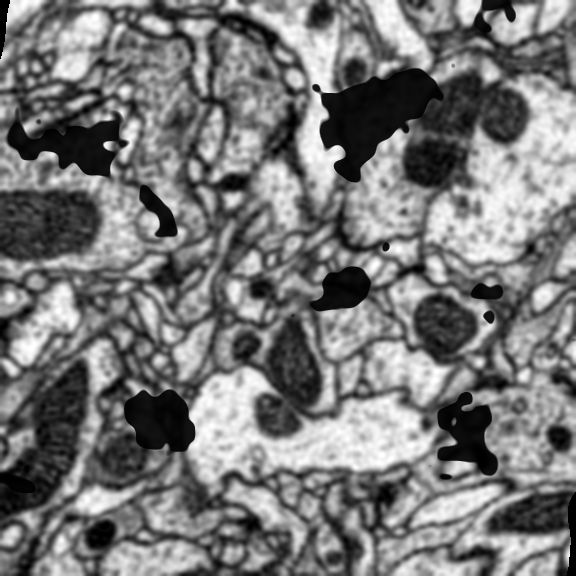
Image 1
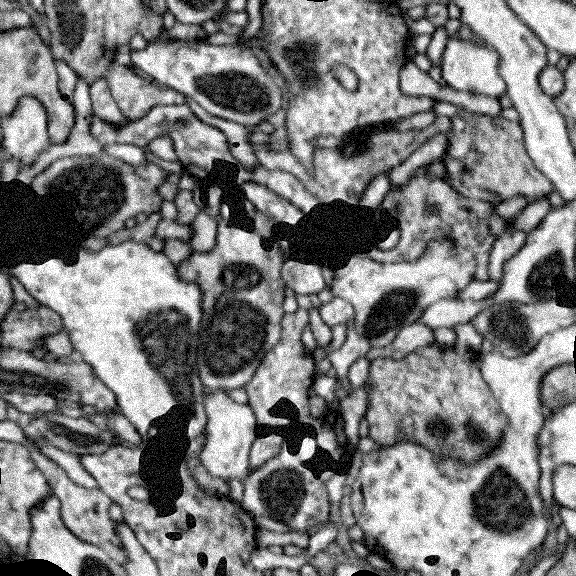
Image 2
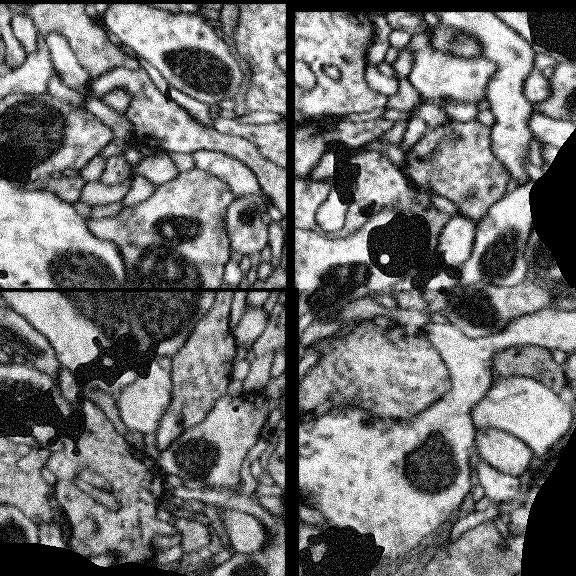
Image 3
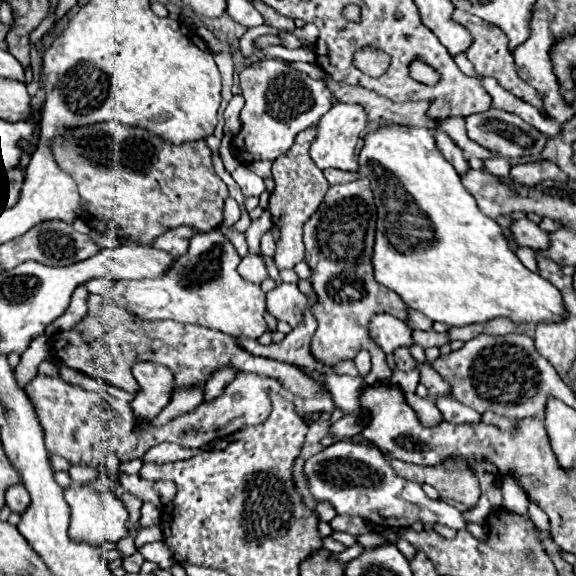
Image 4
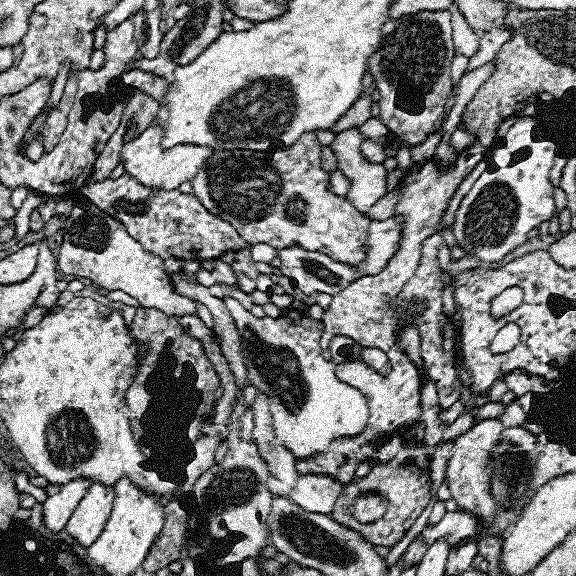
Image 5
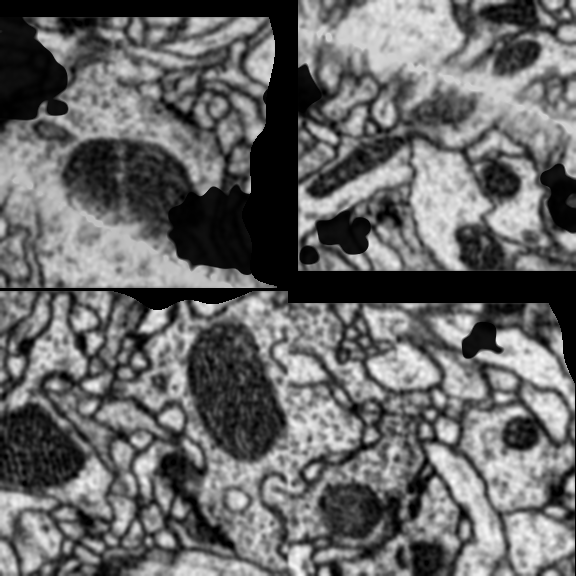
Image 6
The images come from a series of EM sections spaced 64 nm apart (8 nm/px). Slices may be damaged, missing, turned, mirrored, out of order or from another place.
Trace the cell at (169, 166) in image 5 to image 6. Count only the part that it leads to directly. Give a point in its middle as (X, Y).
(514, 182)

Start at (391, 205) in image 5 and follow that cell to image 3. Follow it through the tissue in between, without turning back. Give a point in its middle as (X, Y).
(184, 162)

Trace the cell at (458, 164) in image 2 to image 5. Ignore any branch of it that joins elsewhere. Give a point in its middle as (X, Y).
(406, 482)

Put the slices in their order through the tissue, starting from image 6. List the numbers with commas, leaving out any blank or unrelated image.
6, 1, 4, 2, 3, 5

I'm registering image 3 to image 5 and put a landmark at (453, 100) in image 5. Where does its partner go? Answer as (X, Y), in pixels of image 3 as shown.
(83, 94)

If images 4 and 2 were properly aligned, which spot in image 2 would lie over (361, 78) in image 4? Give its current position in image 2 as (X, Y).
(212, 510)

